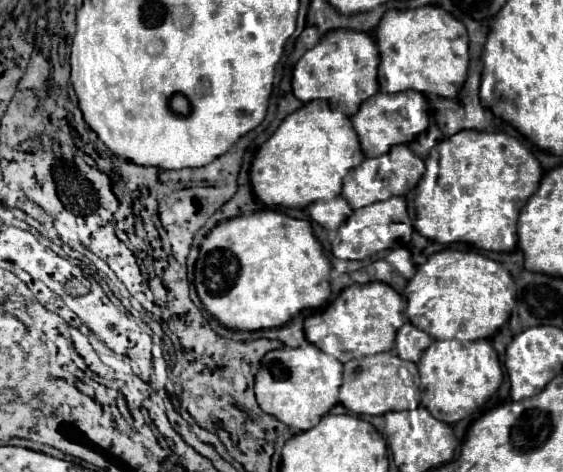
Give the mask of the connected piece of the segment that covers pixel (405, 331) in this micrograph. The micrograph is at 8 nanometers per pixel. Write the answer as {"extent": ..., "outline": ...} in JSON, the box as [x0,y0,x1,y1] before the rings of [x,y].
{"extent":[395,322,431,362],"outline":[[[411,322],[403,324],[397,330],[397,342],[395,342],[395,352],[401,360],[409,360],[409,362],[419,362],[423,350],[431,344],[431,336],[425,334],[423,330],[415,328]]]}

